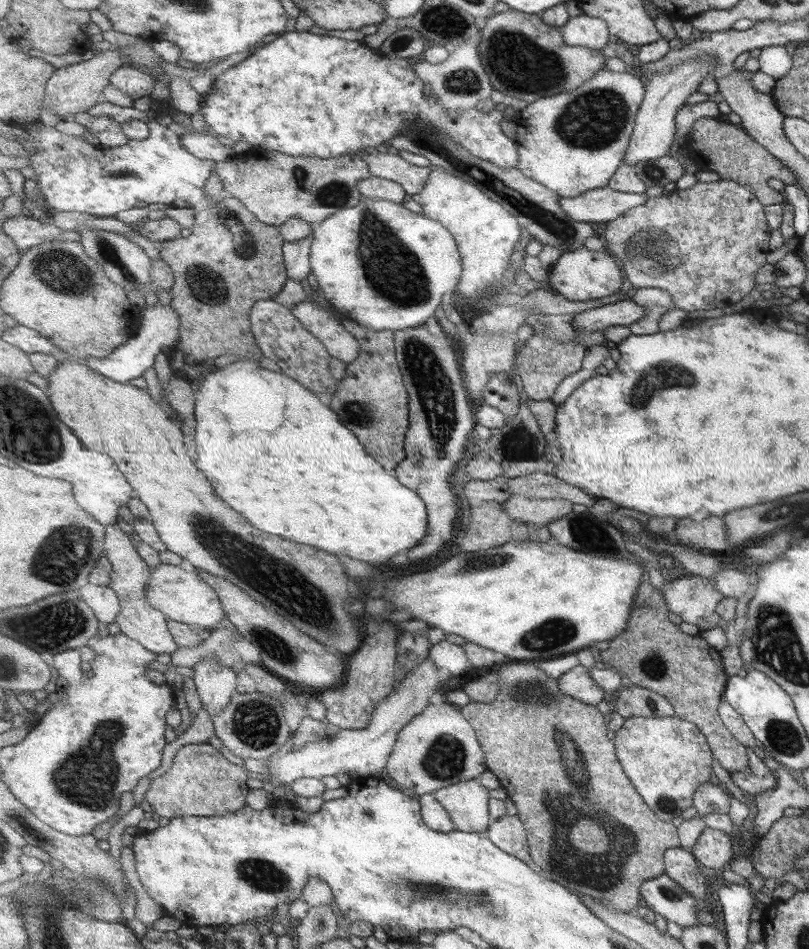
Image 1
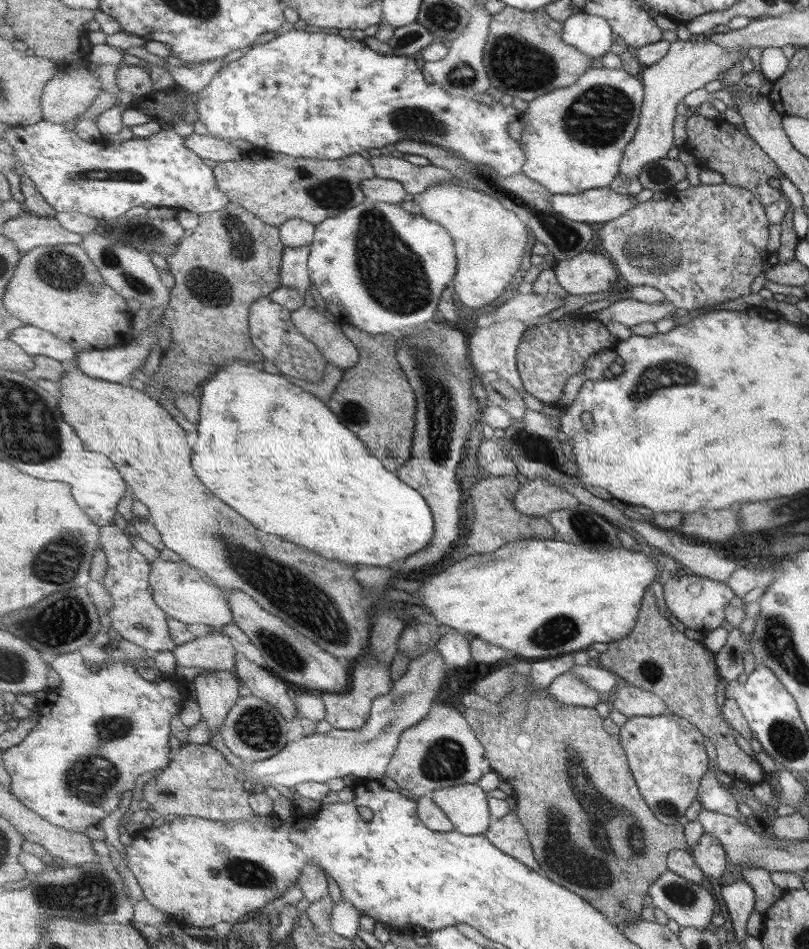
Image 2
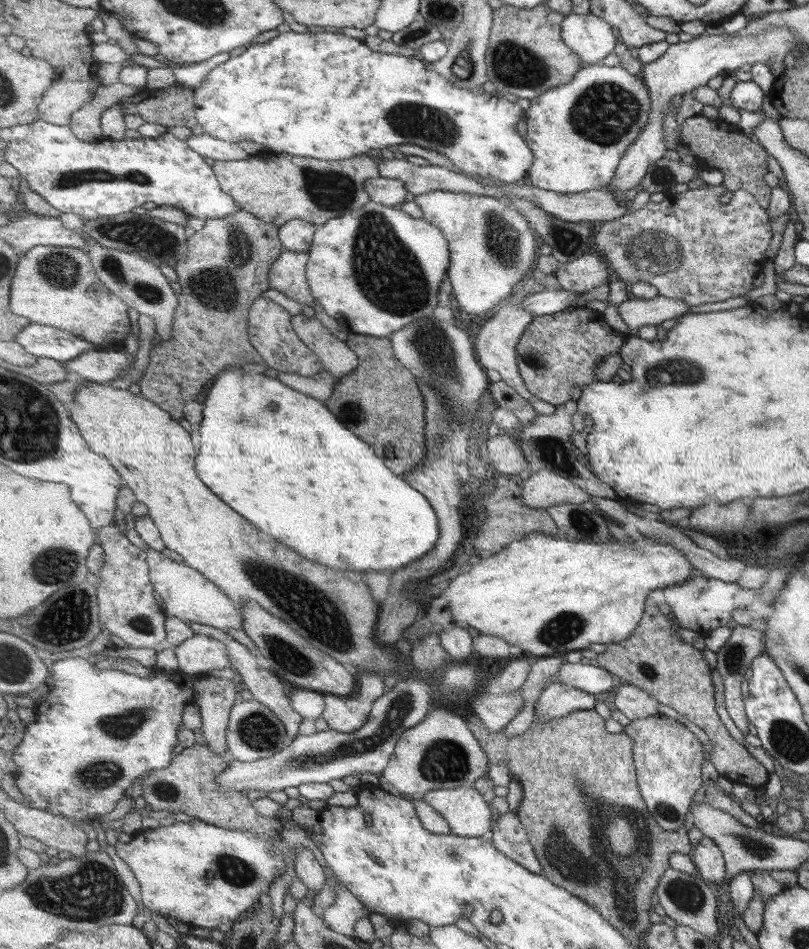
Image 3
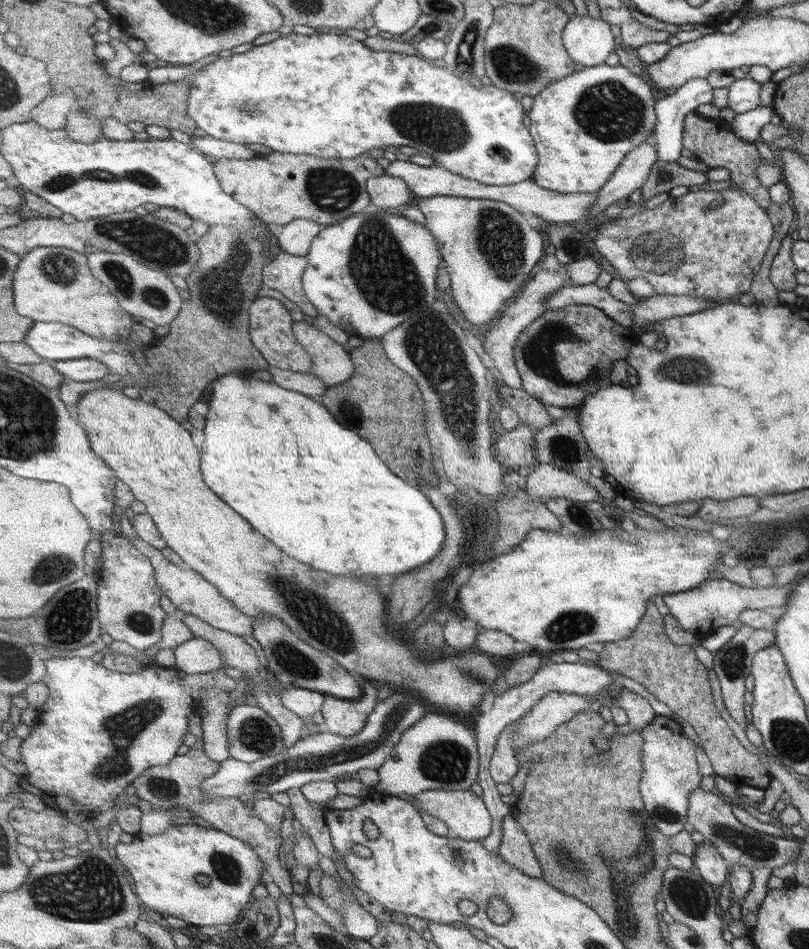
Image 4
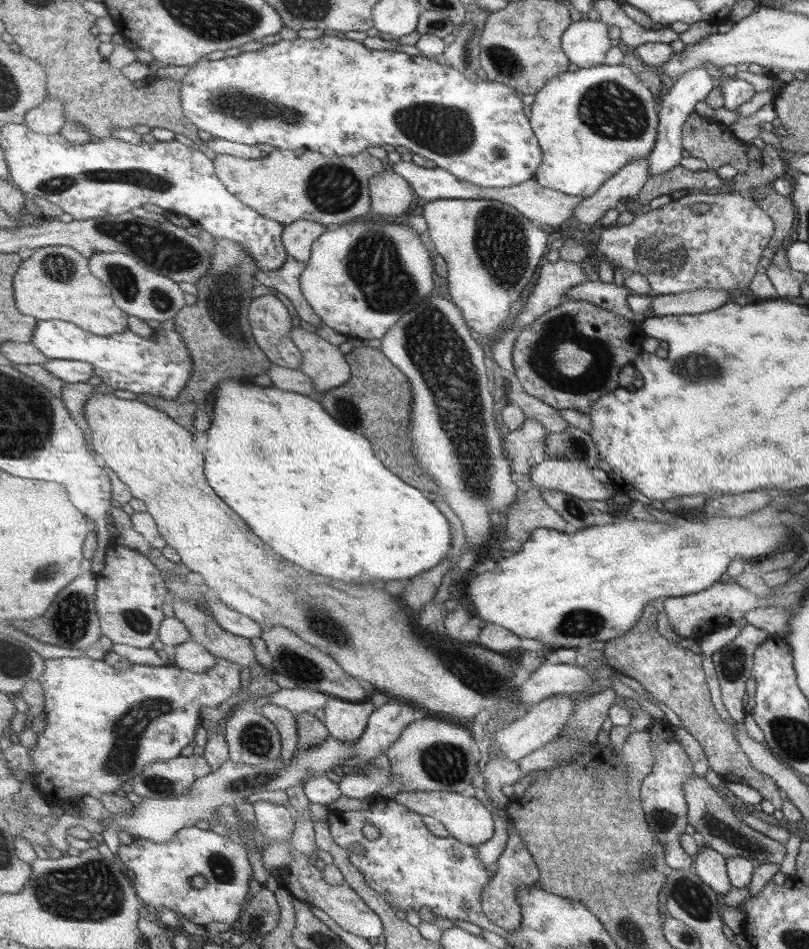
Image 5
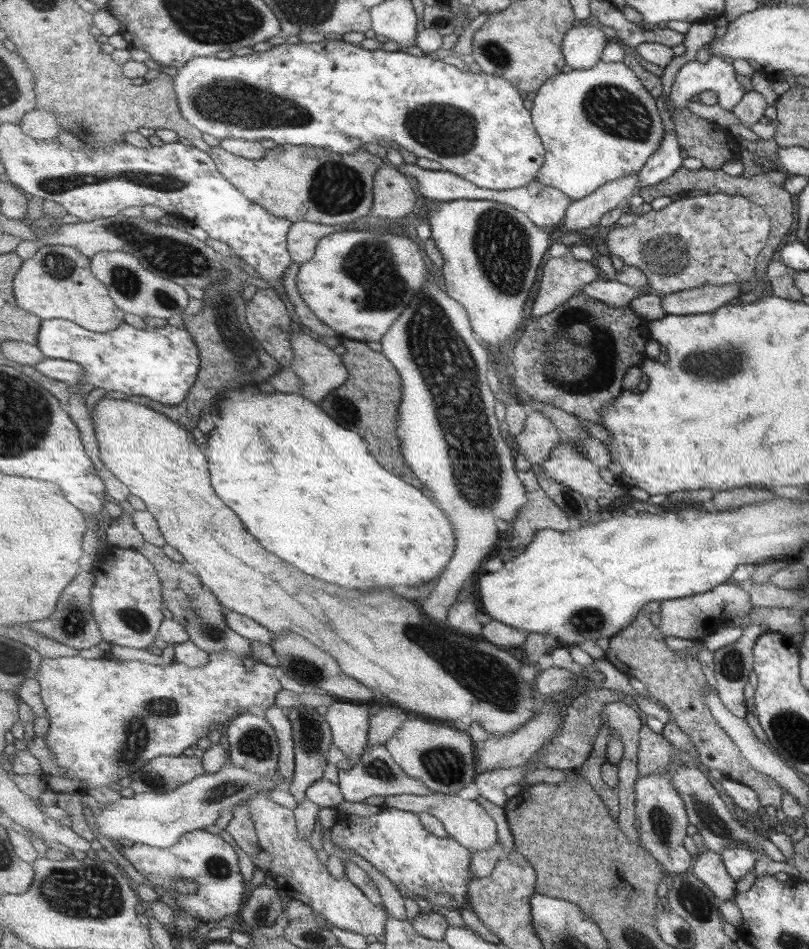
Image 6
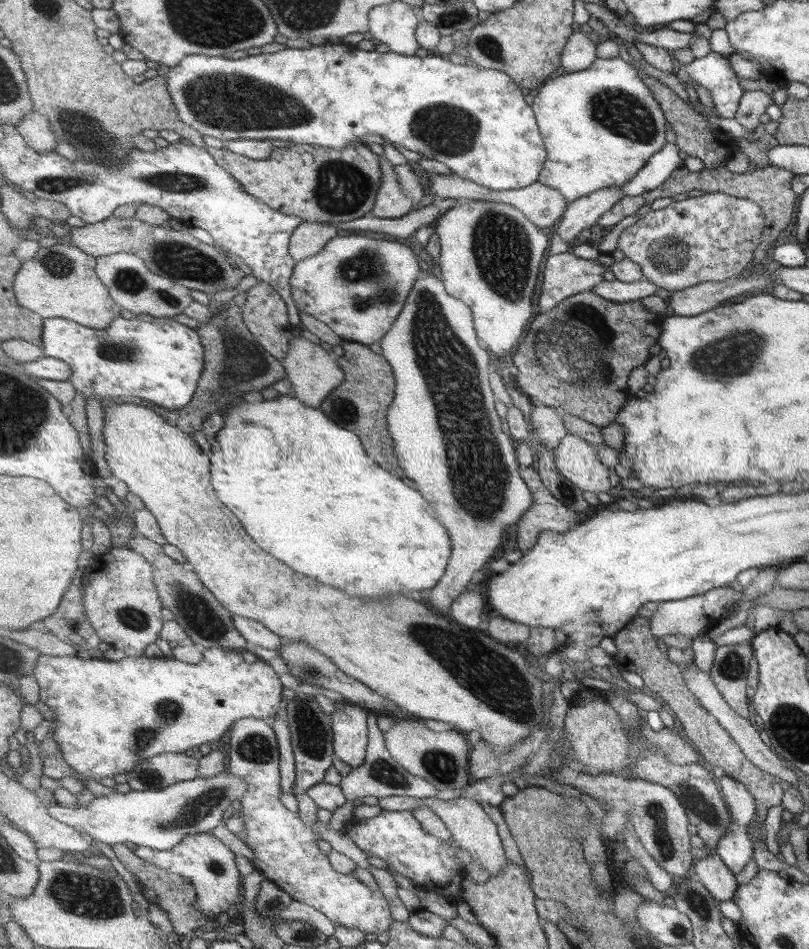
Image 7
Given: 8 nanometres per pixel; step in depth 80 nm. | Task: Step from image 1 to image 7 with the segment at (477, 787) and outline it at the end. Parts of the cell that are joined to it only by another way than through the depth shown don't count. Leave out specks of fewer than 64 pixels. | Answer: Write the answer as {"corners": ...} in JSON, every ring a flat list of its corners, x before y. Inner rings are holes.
{"corners":[[387,796,379,800,378,806,391,812,411,811,412,813,422,806,428,806,448,826,452,837,459,844,460,850,464,852,464,857,480,864,491,877,498,875,507,863,511,863,505,858,505,848,503,848,501,836,497,832,497,824,489,818,489,814,481,808,481,804,473,799,457,797,442,800,436,797,420,799,410,796]]}

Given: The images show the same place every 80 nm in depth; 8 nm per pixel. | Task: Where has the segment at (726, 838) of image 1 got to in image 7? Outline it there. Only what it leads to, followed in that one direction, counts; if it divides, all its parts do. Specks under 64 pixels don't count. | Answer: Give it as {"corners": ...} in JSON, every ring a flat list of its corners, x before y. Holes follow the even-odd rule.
{"corners":[[709,856,696,862,693,872,718,900,732,900,737,888,731,869,718,856]]}

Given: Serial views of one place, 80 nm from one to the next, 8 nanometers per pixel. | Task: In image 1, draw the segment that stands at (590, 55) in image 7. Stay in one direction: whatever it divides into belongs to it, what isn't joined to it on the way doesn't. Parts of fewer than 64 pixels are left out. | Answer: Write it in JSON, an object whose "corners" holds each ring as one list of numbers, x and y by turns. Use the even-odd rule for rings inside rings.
{"corners":[[583,14,571,18,561,29,567,45,591,48,591,50,605,50,611,38,607,22,591,15]]}

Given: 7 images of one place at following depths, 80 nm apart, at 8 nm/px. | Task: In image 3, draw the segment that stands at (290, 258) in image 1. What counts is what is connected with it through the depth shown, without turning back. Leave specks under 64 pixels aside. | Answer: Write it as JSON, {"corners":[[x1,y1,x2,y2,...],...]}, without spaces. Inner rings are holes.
{"corners":[[291,252,284,254,271,268,271,286,285,294,302,306,315,306,315,298,311,292,307,266,310,262,309,252]]}

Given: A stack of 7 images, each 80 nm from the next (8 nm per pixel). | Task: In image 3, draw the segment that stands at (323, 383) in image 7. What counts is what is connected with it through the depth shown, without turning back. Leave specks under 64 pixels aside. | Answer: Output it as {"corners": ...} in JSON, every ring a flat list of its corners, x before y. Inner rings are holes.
{"corners":[[300,313,292,316,292,323,303,342,320,356,323,371,339,380,357,370,360,364,358,354,317,318]]}

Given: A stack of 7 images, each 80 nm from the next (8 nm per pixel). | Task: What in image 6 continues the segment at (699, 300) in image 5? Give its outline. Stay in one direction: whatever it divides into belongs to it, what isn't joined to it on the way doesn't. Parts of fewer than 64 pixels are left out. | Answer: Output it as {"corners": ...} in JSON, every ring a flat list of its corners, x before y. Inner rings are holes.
{"corners":[[738,284,725,286,705,285,687,291,665,295,662,308,667,315,696,315,715,312,726,306,731,299,739,295]]}

